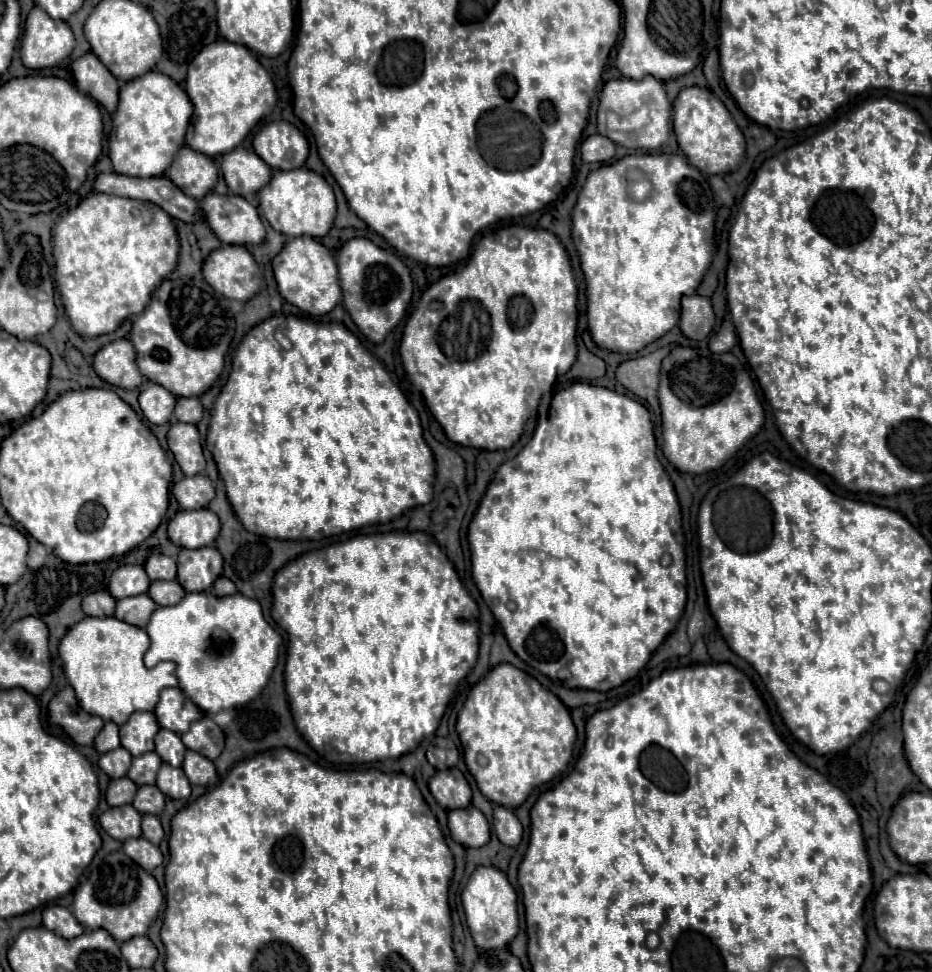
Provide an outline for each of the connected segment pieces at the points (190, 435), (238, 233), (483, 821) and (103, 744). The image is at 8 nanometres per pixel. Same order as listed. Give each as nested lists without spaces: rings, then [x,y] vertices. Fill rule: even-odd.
[[[175,422],[169,428],[167,444],[185,476],[203,472],[205,456],[203,456],[203,448],[201,448],[201,436],[193,424]]]
[[[211,192],[201,202],[201,208],[207,224],[221,242],[241,246],[265,242],[265,226],[259,212],[245,198],[235,194],[219,196]]]
[[[475,806],[451,810],[449,832],[453,840],[465,848],[479,848],[489,842],[489,822]]]
[[[107,722],[99,732],[99,736],[95,738],[95,750],[99,754],[105,754],[115,748],[119,748],[119,726],[113,722]]]

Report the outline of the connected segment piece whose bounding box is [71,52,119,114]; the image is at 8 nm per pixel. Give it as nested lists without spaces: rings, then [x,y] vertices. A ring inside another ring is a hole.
[[[85,54],[71,64],[75,86],[95,98],[101,106],[107,108],[107,112],[115,112],[117,106],[117,94],[119,94],[119,82],[117,78],[95,58],[95,54]]]

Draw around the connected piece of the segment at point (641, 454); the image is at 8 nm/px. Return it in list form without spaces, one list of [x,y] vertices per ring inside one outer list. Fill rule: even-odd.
[[[577,382],[557,391],[551,401],[547,416],[538,418],[530,441],[519,452],[517,458],[499,466],[487,492],[477,508],[475,518],[469,524],[469,546],[473,560],[473,580],[493,612],[495,620],[503,628],[503,634],[511,646],[511,650],[531,668],[549,676],[551,680],[561,682],[569,688],[583,690],[599,690],[607,692],[615,686],[621,686],[625,680],[633,678],[651,658],[651,654],[659,648],[659,644],[675,630],[681,614],[683,614],[683,584],[685,570],[683,564],[677,564],[677,554],[683,548],[683,532],[681,532],[681,512],[675,488],[665,474],[661,462],[657,460],[657,444],[653,436],[653,424],[649,420],[647,408],[625,394],[611,392],[601,386],[589,386]],[[669,552],[673,556],[671,566],[661,566],[661,556]]]

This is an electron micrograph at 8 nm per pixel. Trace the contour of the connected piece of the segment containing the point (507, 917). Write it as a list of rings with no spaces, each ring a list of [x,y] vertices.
[[[477,866],[471,874],[463,894],[461,904],[465,910],[465,922],[471,930],[471,938],[479,952],[505,948],[519,932],[519,914],[517,914],[517,894],[509,884],[507,876],[495,866]]]

